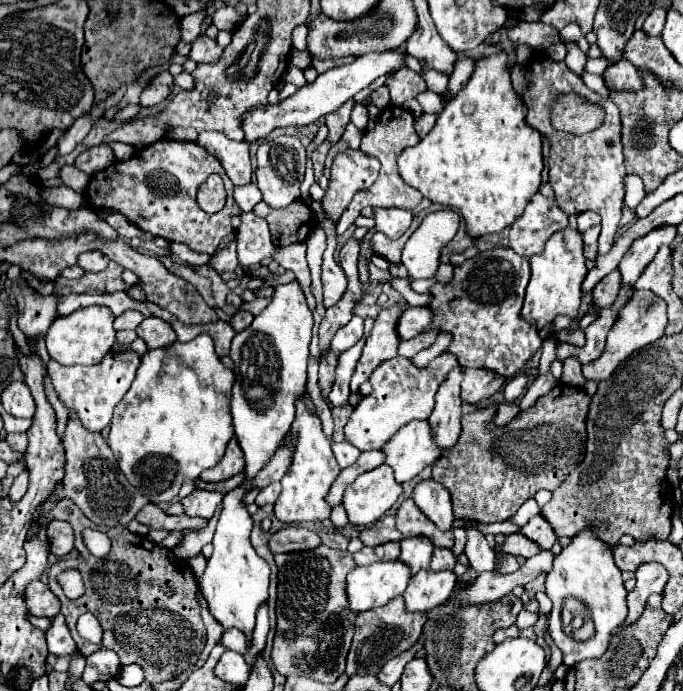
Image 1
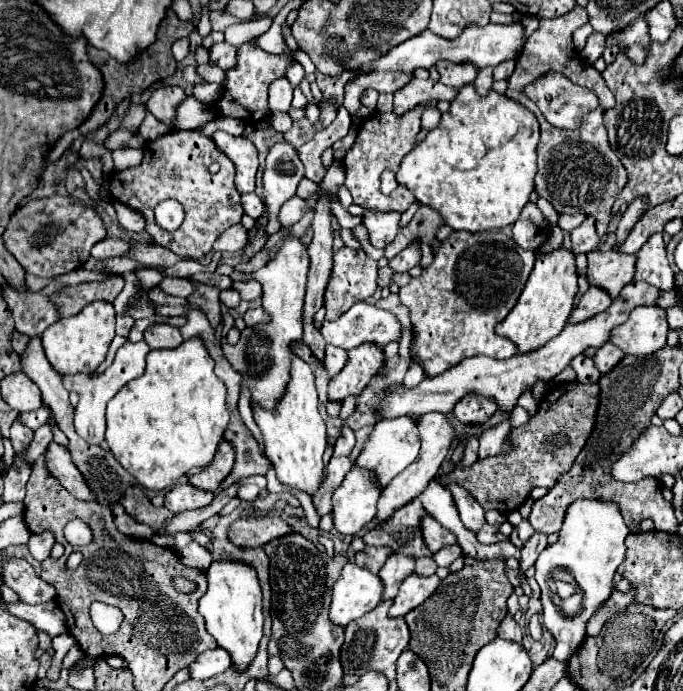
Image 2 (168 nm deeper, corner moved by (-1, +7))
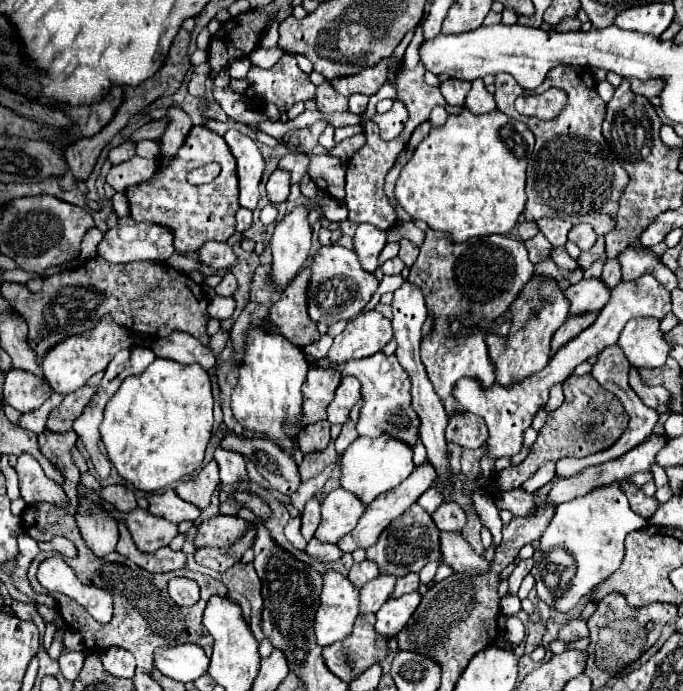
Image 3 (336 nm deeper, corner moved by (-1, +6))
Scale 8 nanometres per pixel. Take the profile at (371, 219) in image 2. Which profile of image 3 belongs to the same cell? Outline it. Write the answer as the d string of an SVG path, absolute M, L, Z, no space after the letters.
M362 223L358 225L352 243L354 243L354 253L358 255L362 267L366 271L374 271L378 267L378 255L386 245L386 231L380 231L374 225Z

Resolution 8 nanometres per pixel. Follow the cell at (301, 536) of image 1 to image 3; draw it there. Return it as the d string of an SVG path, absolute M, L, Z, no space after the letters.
M210 517L198 523L194 535L194 547L226 547L232 545L246 531L246 521L238 517Z

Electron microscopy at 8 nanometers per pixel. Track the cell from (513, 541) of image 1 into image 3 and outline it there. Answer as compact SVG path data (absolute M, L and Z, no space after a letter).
M442 503L432 519L440 531L462 531L462 527L466 525L466 515L458 503Z

